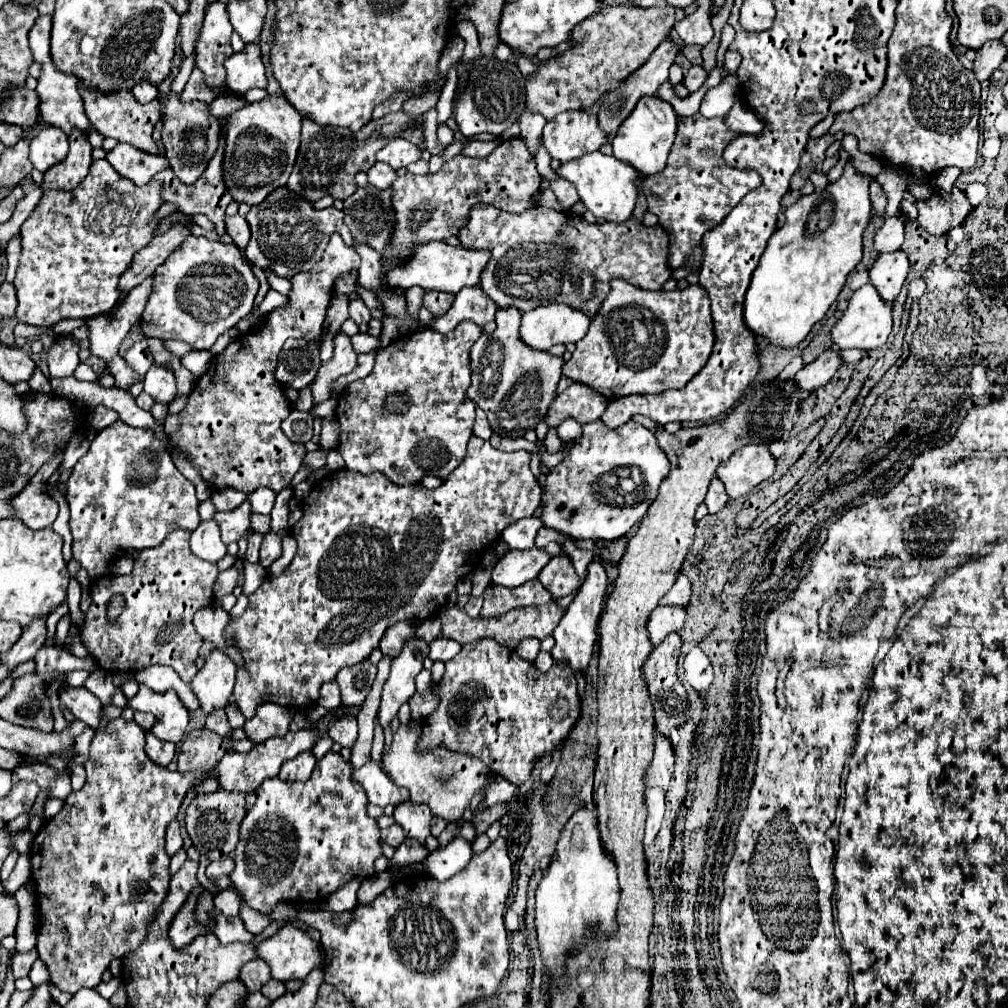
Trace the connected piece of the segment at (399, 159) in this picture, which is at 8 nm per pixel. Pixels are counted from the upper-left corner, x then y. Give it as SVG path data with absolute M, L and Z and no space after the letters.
M393 138L393 140L389 140L389 142L377 152L377 160L389 164L389 166L395 168L395 170L401 168L401 166L407 166L407 164L411 164L411 162L417 162L419 158L421 158L421 150L419 150L415 144L403 140L403 138Z

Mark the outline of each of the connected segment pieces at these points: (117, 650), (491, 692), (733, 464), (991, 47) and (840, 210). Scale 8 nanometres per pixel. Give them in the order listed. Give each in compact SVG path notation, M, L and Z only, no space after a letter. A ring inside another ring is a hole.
M175 530L173 534L169 534L169 538L161 546L141 550L135 560L133 572L127 576L101 576L91 582L93 604L91 604L89 612L85 614L81 640L83 640L89 656L93 656L103 670L107 670L107 672L139 672L151 664L163 664L163 666L175 668L179 672L181 680L187 684L197 674L195 660L197 660L197 650L203 640L195 632L191 620L193 620L193 612L211 604L213 582L215 582L219 570L215 564L205 562L205 560L197 558L195 554L191 554L189 534L191 532L187 532L187 530ZM113 594L123 594L125 610L114 621L109 622L107 602Z
M479 640L479 642L471 642L471 644L463 644L461 652L447 660L445 662L445 674L441 678L441 682L437 684L437 690L439 690L439 706L437 710L433 710L423 722L421 722L421 740L419 740L419 746L445 746L447 750L453 750L453 752L459 752L459 754L471 754L475 758L481 758L481 762L485 762L495 774L501 774L507 782L515 784L515 786L521 786L523 782L529 780L535 764L545 756L545 754L551 754L559 748L559 744L571 734L571 730L575 728L575 724L579 722L581 718L581 698L579 698L579 690L577 690L577 680L575 680L575 674L573 670L569 670L569 666L565 662L555 662L551 666L549 672L541 672L535 668L533 662L527 662L523 658L519 658L513 650L493 642L493 640Z
M749 444L739 448L727 462L717 468L717 478L725 484L729 498L749 494L757 484L771 478L775 458L765 444Z
M987 42L977 50L977 58L973 62L973 74L977 76L979 82L985 82L991 78L991 74L999 68L999 64L1005 60L1007 48L999 42Z
M851 160L839 180L823 192L801 196L785 214L785 224L769 238L745 294L745 324L777 346L797 346L839 296L849 272L861 260L861 236L871 220L871 176L859 174Z

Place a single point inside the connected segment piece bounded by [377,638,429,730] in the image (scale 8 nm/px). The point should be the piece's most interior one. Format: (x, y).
(400, 686)

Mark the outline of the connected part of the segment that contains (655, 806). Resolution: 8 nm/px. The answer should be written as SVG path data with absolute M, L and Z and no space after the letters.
M645 788L645 806L647 806L647 822L645 822L645 844L653 844L661 820L663 820L663 812L665 812L665 792L661 788Z

